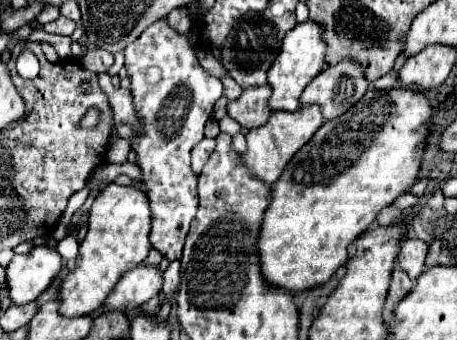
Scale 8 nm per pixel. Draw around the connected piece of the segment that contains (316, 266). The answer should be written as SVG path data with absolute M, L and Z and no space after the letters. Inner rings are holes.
M369 90L353 108L349 108L343 116L325 122L315 136L311 138L311 142L307 142L307 146L303 146L303 150L299 150L299 154L295 154L295 158L291 158L291 162L285 166L283 176L277 178L277 182L271 186L271 202L263 214L263 226L259 230L259 242L257 242L257 250L259 250L259 264L261 264L261 272L263 272L263 280L267 280L269 286L279 288L279 290L287 290L291 294L299 294L303 290L311 290L313 286L323 286L345 262L347 262L347 246L351 242L355 242L375 220L375 216L379 214L381 208L389 206L395 198L399 198L415 180L419 174L419 162L423 156L423 148L425 148L425 138L427 138L427 128L431 126L431 116L433 110L427 102L427 98L419 92L411 92L411 90Z

